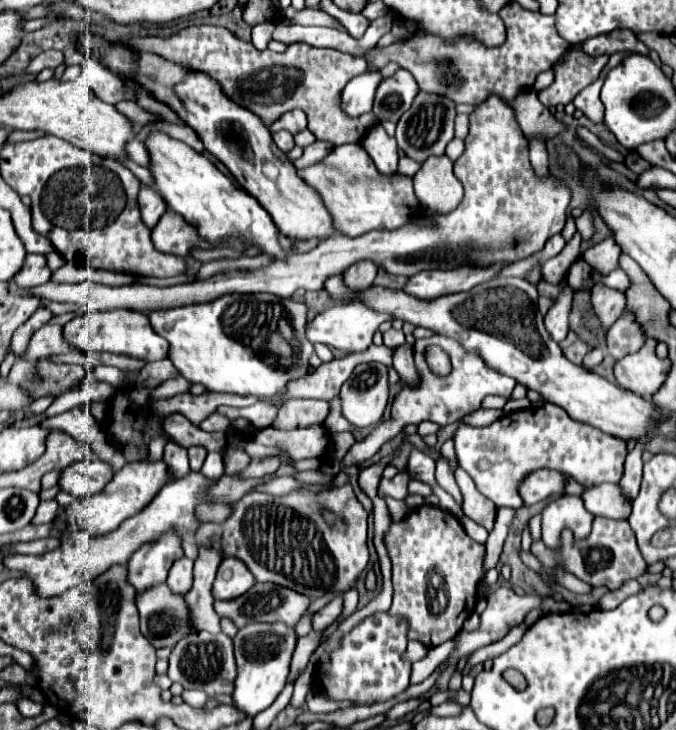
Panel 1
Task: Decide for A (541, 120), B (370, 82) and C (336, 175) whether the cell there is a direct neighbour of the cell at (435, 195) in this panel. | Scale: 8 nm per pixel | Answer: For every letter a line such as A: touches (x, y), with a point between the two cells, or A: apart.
A: apart
B: apart
C: touches (415, 194)

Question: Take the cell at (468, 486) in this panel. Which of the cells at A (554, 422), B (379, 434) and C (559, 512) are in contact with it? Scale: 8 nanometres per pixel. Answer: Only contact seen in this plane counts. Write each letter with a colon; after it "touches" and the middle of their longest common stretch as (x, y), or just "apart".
A: touches (477, 488)
B: apart
C: apart

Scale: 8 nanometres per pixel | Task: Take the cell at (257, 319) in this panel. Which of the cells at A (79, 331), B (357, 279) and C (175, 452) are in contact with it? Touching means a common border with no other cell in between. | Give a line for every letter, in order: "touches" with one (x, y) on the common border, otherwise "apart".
A: touches (158, 333)
B: apart
C: apart

